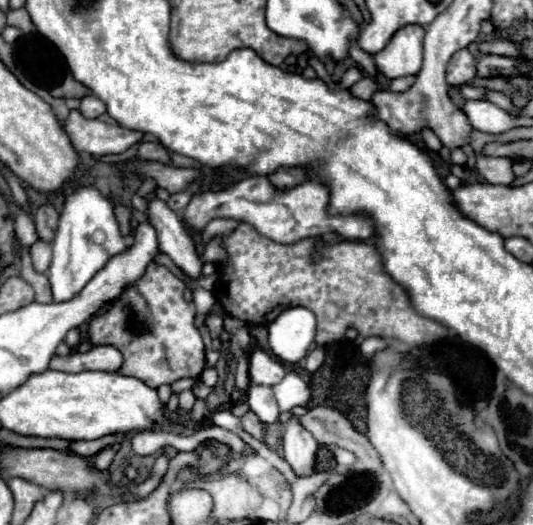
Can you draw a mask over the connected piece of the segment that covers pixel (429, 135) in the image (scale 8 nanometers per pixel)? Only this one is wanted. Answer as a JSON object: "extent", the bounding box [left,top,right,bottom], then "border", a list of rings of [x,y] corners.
{"extent":[421,129,443,152],"border":[[[424,129],[421,132],[421,135],[424,145],[429,151],[439,152],[439,150],[443,147],[441,141],[430,129]]]}

